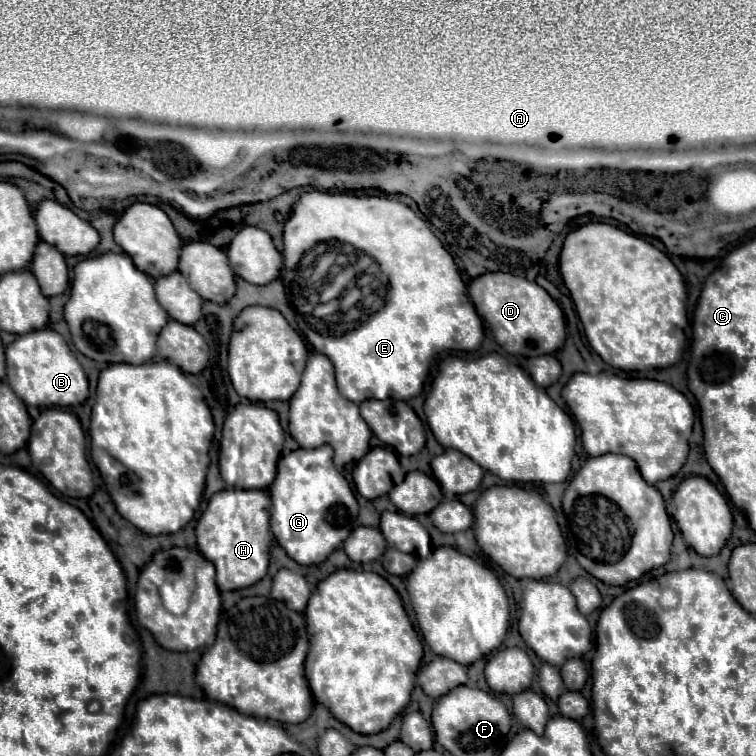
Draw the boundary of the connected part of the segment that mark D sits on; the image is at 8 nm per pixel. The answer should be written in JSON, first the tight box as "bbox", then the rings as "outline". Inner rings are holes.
{"bbox":[468,273,566,357],"outline":[[[484,273],[468,285],[468,295],[496,337],[496,343],[512,355],[538,357],[564,345],[566,323],[558,303],[534,281],[510,273]]]}

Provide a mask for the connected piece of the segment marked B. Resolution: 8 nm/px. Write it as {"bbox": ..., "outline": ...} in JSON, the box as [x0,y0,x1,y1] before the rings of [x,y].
{"bbox":[6,329,88,407],"outline":[[[50,329],[30,331],[6,347],[6,375],[14,393],[32,407],[70,407],[88,399],[88,379],[64,337]]]}

